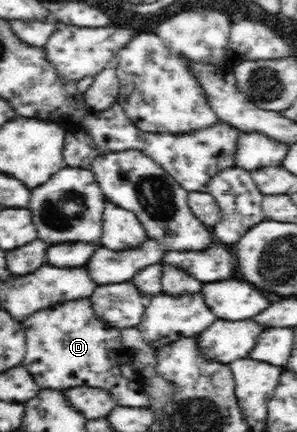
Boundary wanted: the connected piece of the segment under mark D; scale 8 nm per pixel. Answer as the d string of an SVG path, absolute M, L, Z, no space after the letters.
M88 299L65 302L37 313L22 322L26 334L26 354L22 366L27 367L28 374L35 379L40 389L67 389L87 386L94 389L106 389L115 400L116 406L145 407L148 398L142 390L140 377L133 369L130 350L120 342L120 329L108 326L108 323L96 319L92 303Z

